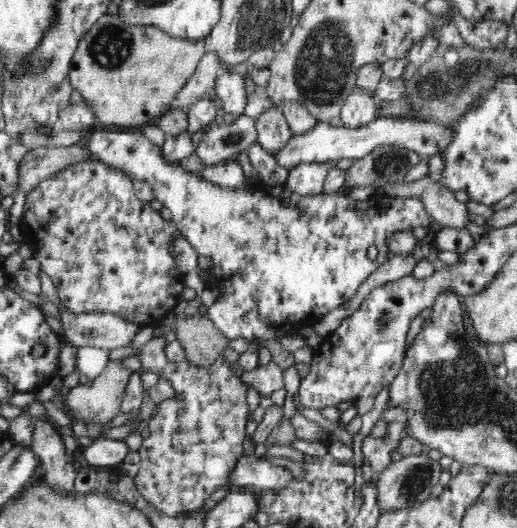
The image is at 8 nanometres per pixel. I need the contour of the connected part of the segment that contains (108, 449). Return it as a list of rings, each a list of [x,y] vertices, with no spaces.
[[[98,439],[85,442],[84,460],[94,467],[120,466],[128,446],[122,441]]]

